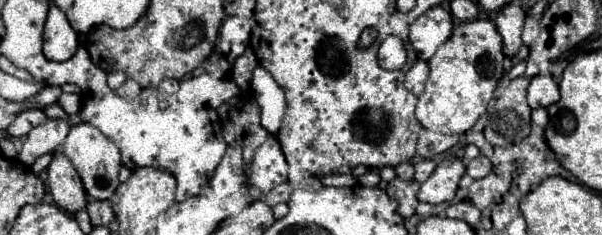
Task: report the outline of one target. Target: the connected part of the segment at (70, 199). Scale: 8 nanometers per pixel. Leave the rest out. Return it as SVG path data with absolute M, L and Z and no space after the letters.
M53 153L53 161L47 167L47 185L53 202L61 209L75 213L85 207L85 191L73 163L65 153Z

